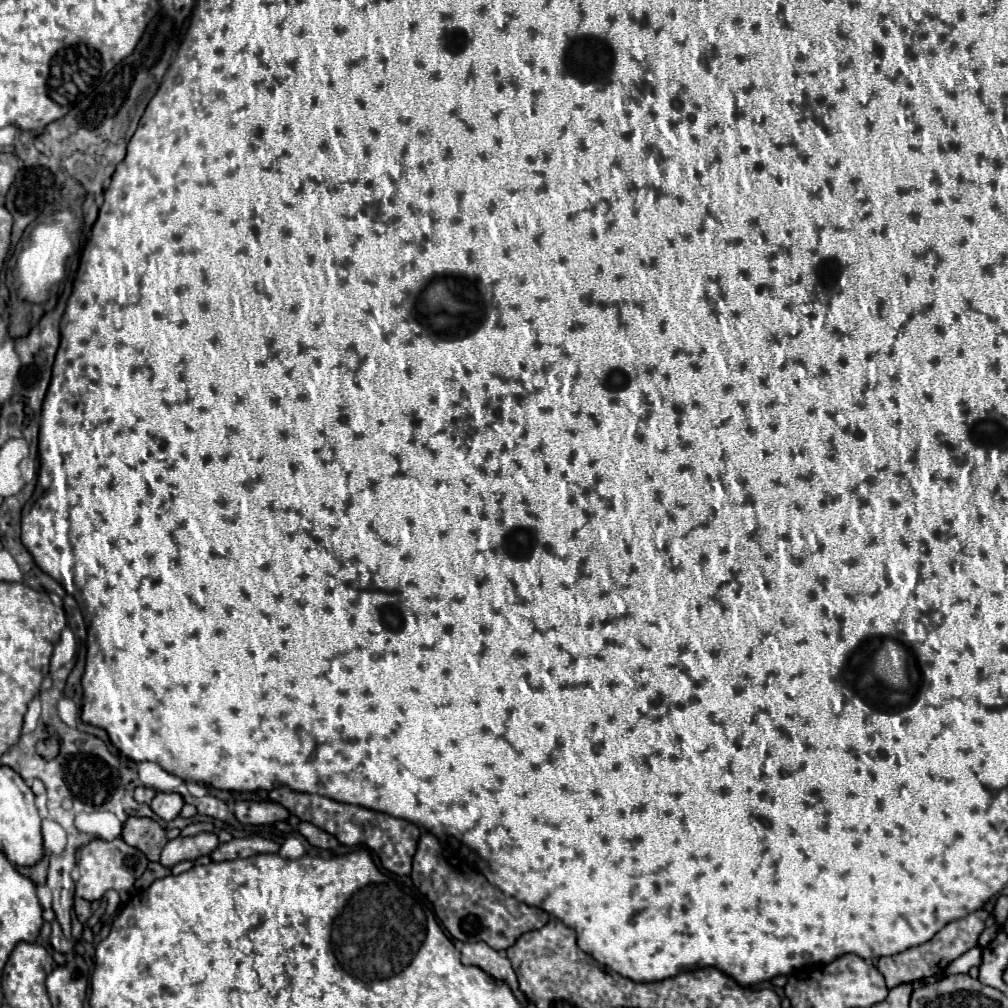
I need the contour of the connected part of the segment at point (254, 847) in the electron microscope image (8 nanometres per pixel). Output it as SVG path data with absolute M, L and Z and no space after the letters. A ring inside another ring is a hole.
M252 836L252 838L232 838L226 844L220 844L212 854L212 862L228 862L228 860L236 860L236 858L248 858L248 856L256 856L256 854L274 854L278 852L278 844L260 836Z

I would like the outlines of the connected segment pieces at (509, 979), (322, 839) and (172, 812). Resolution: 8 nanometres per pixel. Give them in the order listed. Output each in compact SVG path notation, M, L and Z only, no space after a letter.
M484 942L464 944L464 946L462 946L462 964L464 964L464 966L470 966L470 964L472 964L472 966L480 966L484 972L488 972L490 976L494 976L496 980L506 982L506 984L512 988L514 996L516 996L520 1002L524 1002L524 994L522 994L522 990L520 990L520 986L518 986L516 972L514 972L514 968L512 968L510 960L508 960L502 952L490 948L490 946L484 944Z
M300 822L298 830L300 830L300 834L302 834L302 836L312 844L312 846L322 848L322 850L328 848L328 842L330 842L330 834L328 834L328 832L316 828L316 826L310 824L310 822Z
M158 792L150 802L150 808L154 810L154 814L158 814L166 822L174 820L180 814L182 806L184 806L184 800L176 792Z

